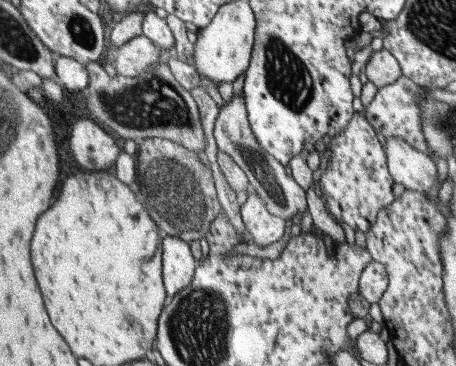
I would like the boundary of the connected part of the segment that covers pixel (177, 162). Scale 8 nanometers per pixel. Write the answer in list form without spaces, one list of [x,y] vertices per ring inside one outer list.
[[[141,138],[137,142],[139,199],[143,199],[147,215],[159,226],[159,231],[166,231],[184,242],[205,237],[210,223],[223,212],[211,169],[201,162],[196,152],[168,139]]]

